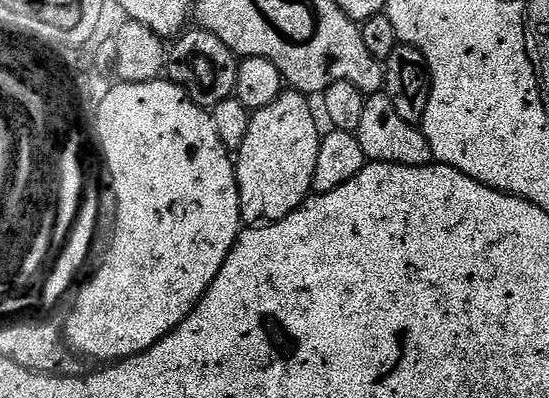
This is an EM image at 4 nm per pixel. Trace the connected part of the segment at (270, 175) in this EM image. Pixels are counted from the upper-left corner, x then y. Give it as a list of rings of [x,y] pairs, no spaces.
[[[287,89],[279,98],[272,100],[268,108],[260,108],[251,113],[248,136],[244,136],[242,146],[239,146],[236,151],[234,167],[238,177],[242,220],[247,227],[278,222],[311,197],[316,172],[316,156],[320,152],[322,140],[310,102],[311,99],[307,95]]]

